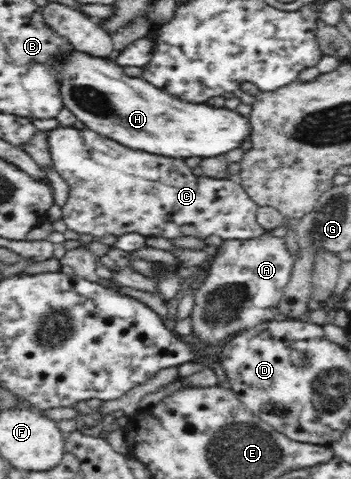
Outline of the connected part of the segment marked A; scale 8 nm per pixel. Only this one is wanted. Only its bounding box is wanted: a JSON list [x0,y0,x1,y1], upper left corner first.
[190,230,295,347]

